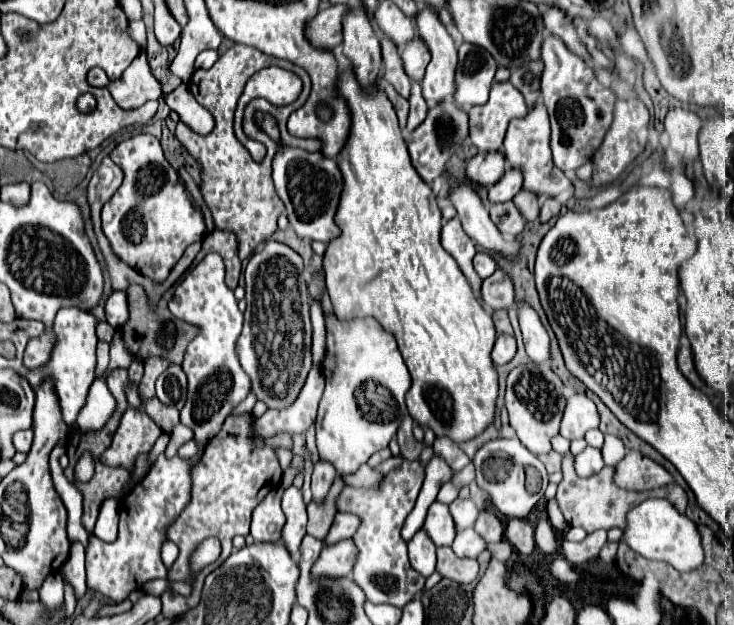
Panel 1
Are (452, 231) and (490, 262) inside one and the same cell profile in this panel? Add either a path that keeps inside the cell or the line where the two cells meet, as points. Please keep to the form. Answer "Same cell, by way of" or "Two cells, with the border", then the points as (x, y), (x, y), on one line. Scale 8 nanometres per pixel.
Two cells, with the border (477, 252), (477, 255), (474, 257), (473, 260), (473, 266), (476, 270), (476, 273), (478, 273), (478, 275), (483, 280)

